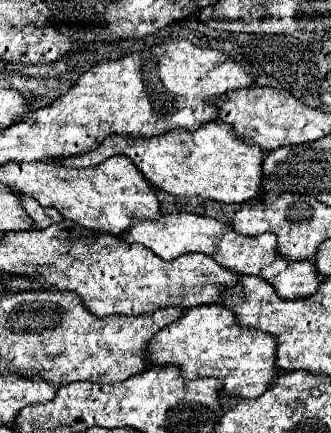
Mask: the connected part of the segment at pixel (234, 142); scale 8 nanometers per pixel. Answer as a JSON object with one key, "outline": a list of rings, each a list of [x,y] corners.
{"outline":[[[213,121],[201,125],[195,131],[173,129],[159,137],[131,137],[131,135],[109,135],[97,149],[61,159],[67,167],[93,167],[113,155],[125,155],[145,175],[145,179],[161,191],[171,195],[199,195],[219,203],[247,203],[261,191],[261,165],[265,153],[239,139],[229,123]]]}

